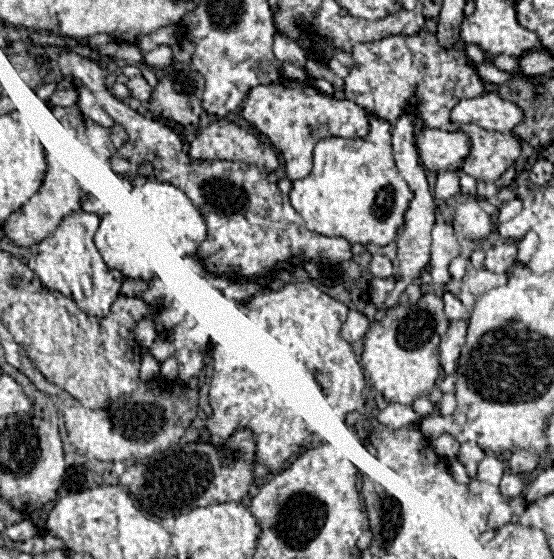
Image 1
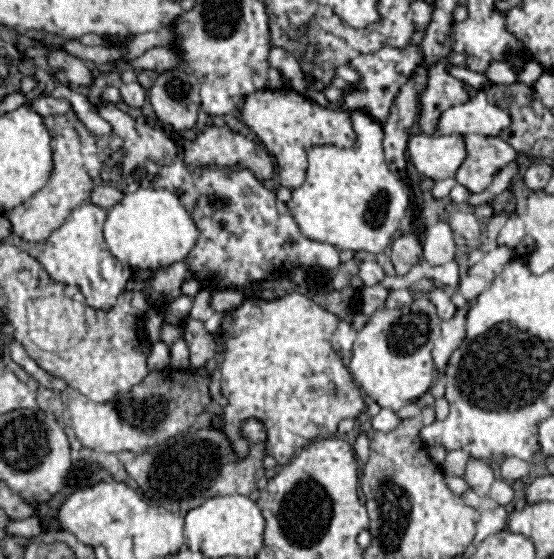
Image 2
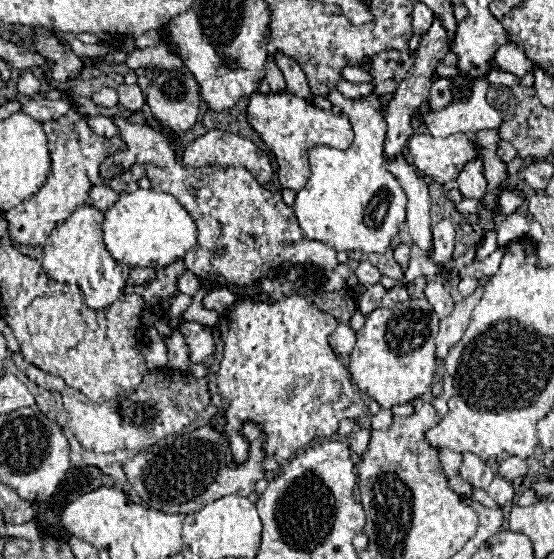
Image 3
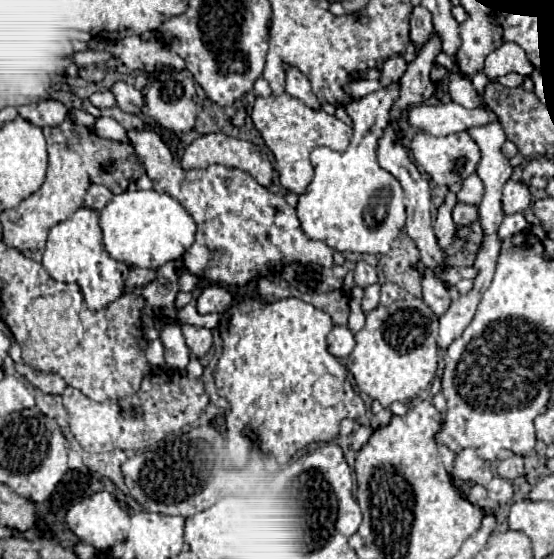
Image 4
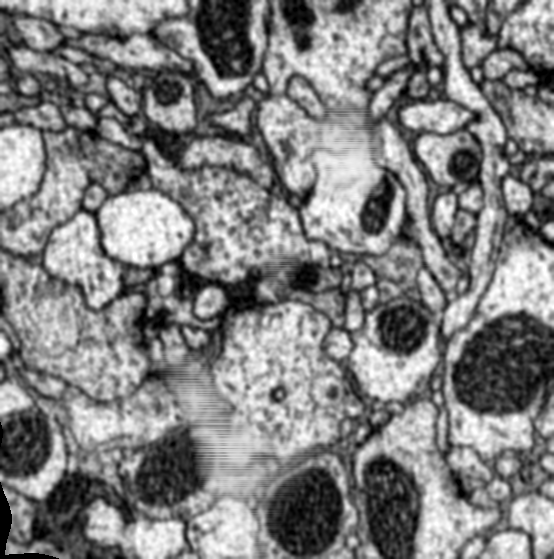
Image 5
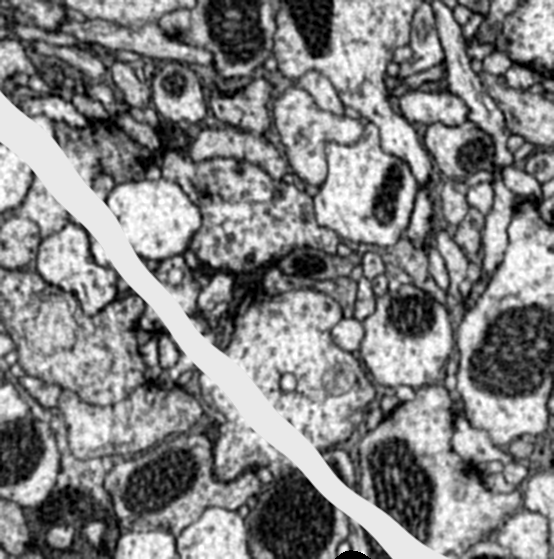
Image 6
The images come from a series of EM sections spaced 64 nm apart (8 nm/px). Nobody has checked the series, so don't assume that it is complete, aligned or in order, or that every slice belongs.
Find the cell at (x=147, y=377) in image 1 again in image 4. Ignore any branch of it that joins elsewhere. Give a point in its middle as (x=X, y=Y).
(x=156, y=350)

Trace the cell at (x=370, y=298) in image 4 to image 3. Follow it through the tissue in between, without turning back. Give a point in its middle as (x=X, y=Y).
(x=372, y=300)

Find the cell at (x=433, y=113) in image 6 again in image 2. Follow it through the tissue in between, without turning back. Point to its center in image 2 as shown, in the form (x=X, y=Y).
(x=477, y=117)

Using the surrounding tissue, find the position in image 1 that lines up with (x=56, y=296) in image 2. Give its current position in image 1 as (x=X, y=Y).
(x=50, y=302)

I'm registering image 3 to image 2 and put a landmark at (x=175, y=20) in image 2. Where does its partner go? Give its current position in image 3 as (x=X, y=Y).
(x=175, y=20)

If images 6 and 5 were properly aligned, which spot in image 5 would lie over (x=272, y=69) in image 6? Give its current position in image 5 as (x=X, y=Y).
(x=261, y=79)

